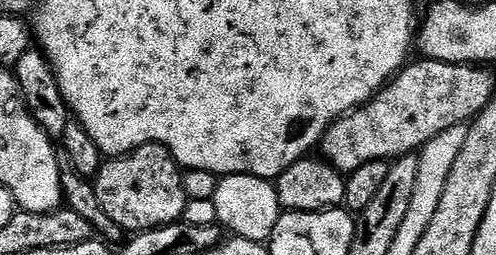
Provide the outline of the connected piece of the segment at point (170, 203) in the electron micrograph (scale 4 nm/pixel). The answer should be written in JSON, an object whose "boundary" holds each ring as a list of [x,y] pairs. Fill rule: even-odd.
{"boundary":[[[148,142],[129,154],[105,161],[94,179],[101,208],[125,232],[156,230],[183,219],[189,202],[184,191],[182,167],[172,151],[160,142]]]}

